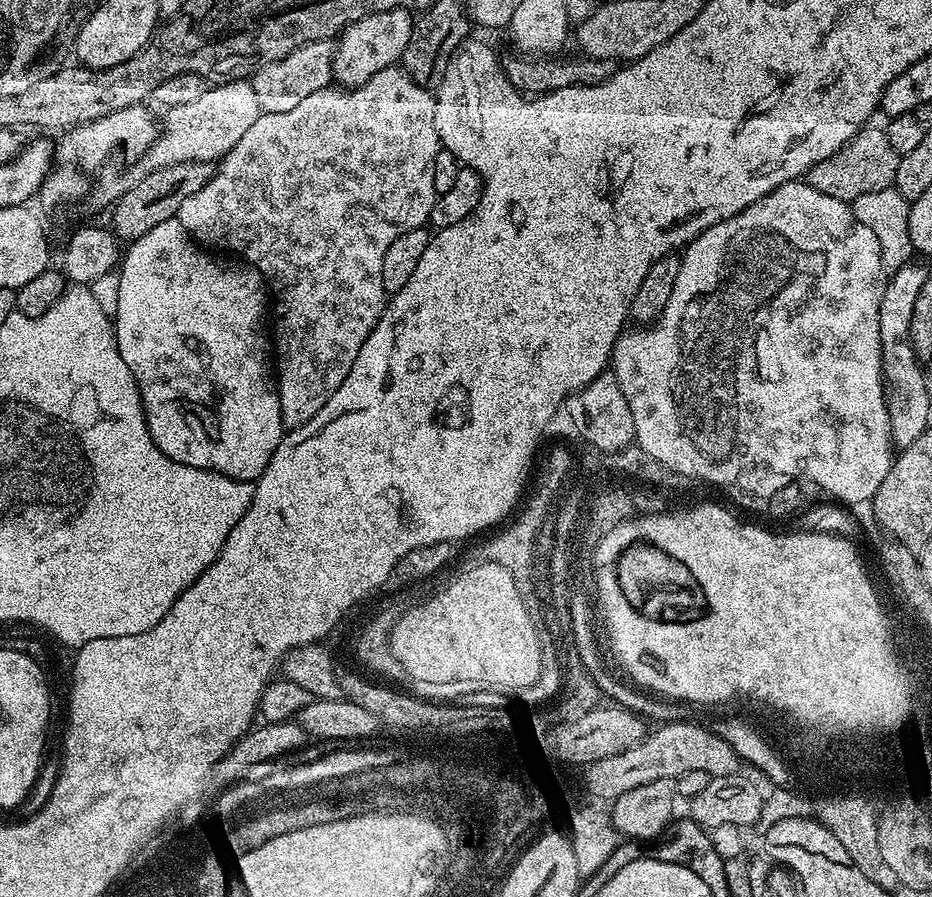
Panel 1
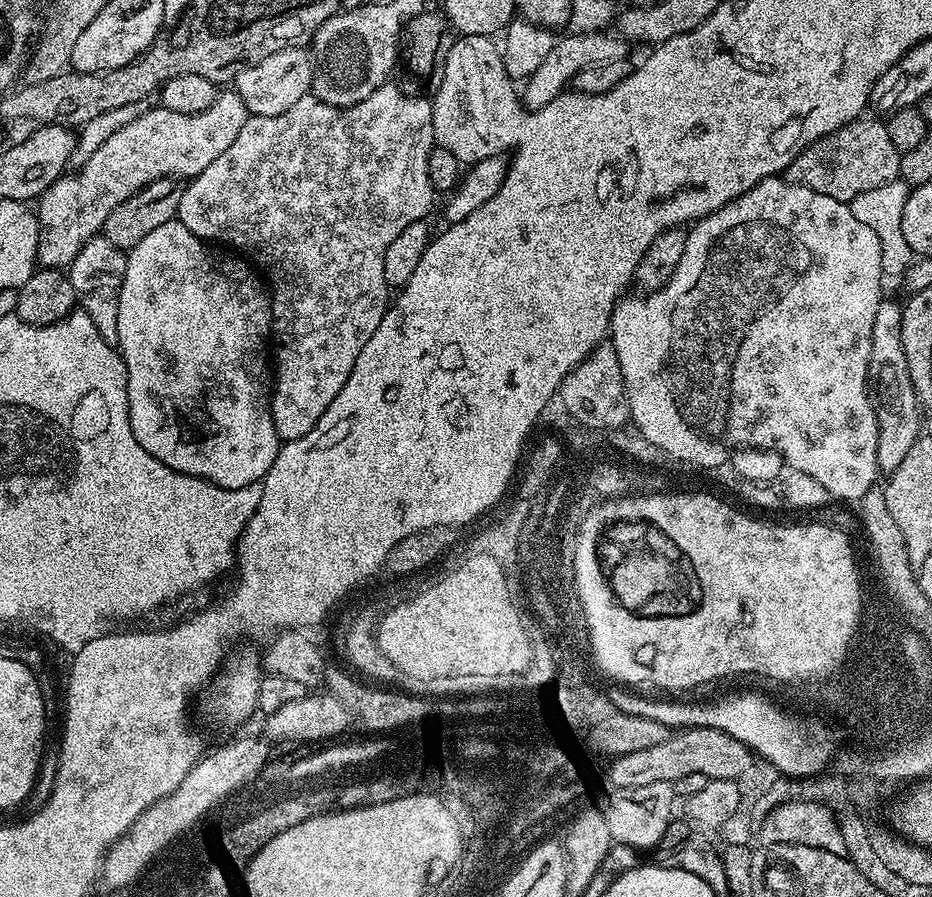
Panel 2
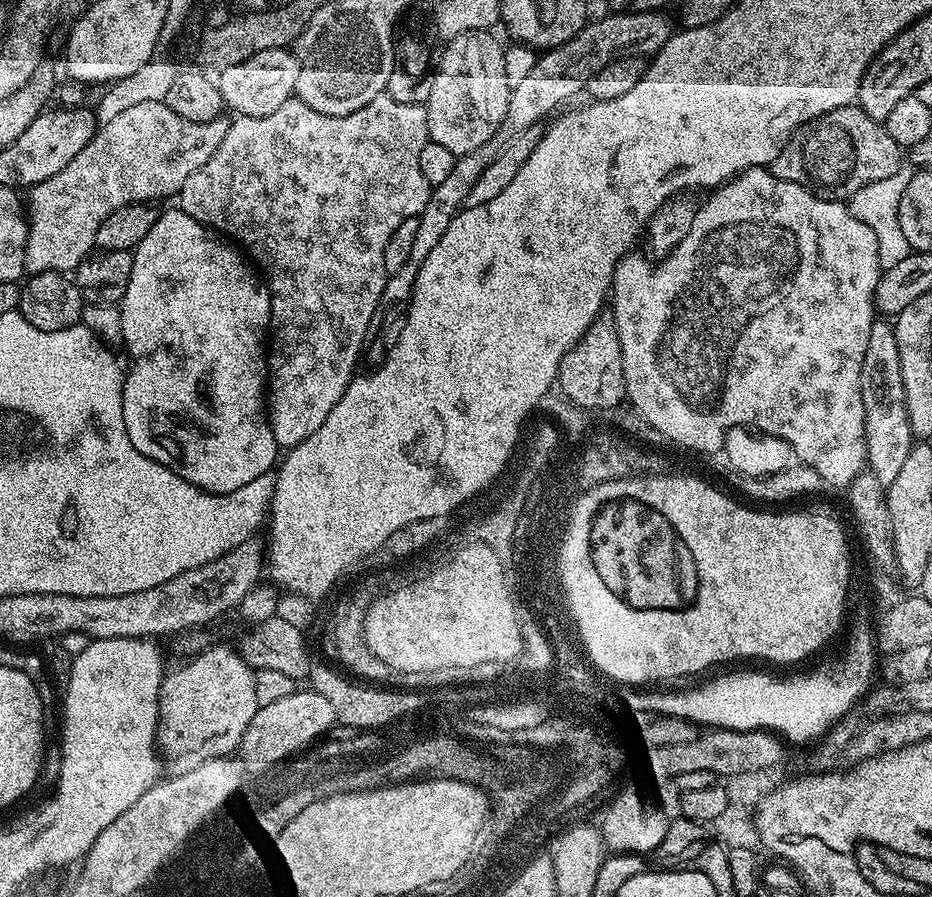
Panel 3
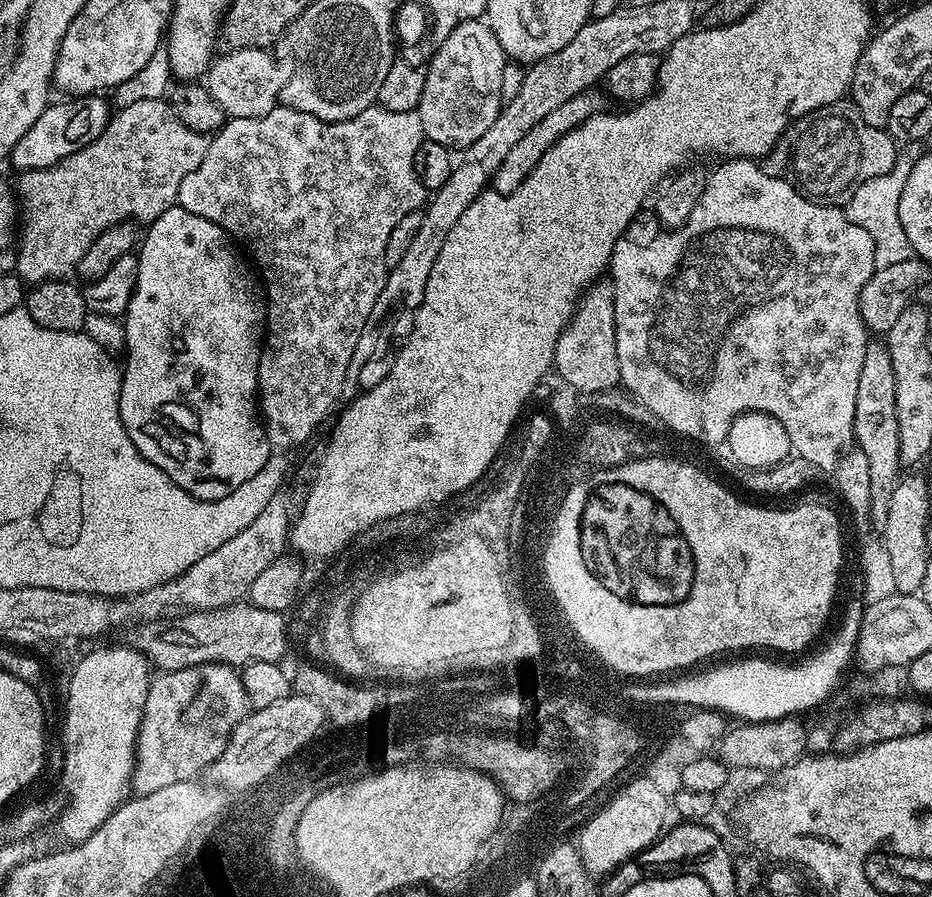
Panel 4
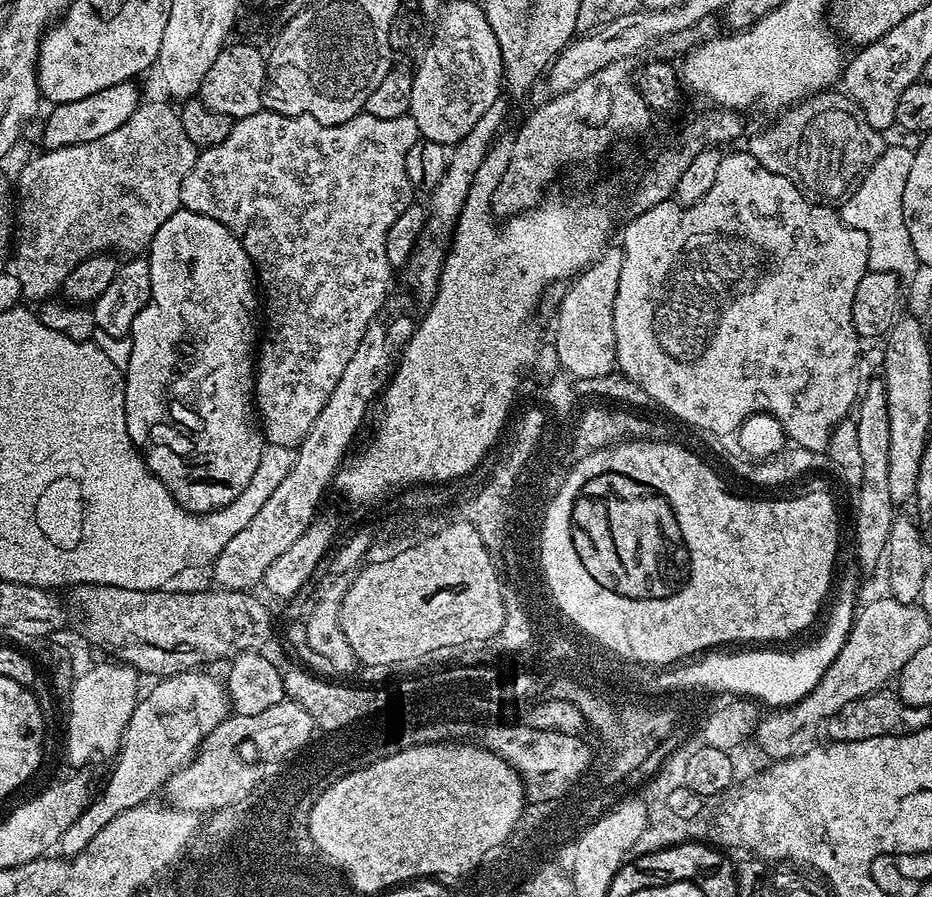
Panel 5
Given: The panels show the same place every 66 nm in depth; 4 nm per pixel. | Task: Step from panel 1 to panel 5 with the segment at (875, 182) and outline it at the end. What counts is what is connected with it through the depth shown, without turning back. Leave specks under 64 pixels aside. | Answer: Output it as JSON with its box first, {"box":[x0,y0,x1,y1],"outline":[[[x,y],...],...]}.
{"box":[746,90,886,205],"outline":[[[840,90],[813,92],[811,96],[804,97],[792,107],[783,109],[777,116],[780,117],[769,128],[762,129],[749,144],[746,144],[746,151],[758,158],[758,162],[762,162],[766,170],[789,180],[814,204],[839,205],[868,173],[870,166],[878,162],[886,147],[885,133],[870,126],[870,122],[866,122],[866,114],[862,114],[858,105]]]}

